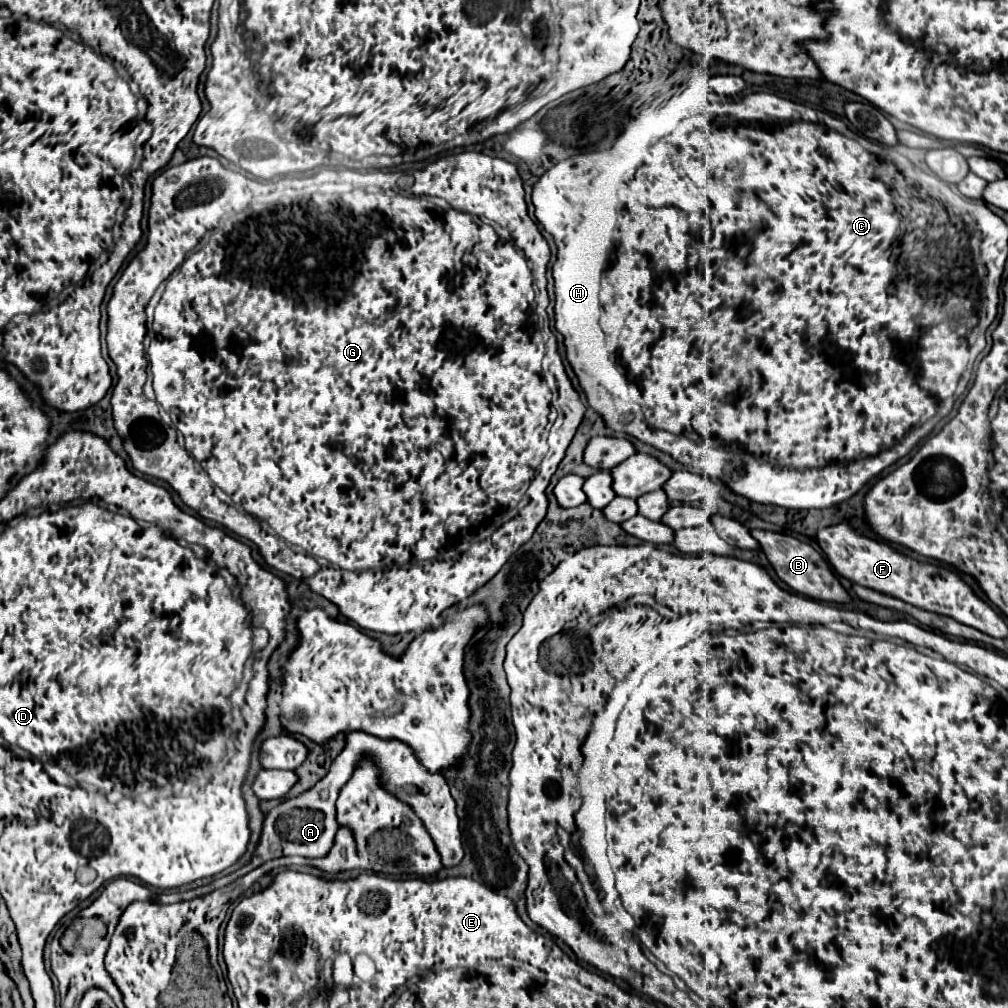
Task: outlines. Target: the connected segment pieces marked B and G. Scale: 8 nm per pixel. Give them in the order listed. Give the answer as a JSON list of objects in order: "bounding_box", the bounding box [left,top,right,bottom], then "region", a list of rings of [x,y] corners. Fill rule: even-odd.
[{"bounding_box":[751,530,851,604],"region":[[[751,530],[753,538],[759,540],[767,560],[771,562],[771,566],[775,568],[777,576],[791,586],[795,592],[815,598],[815,600],[823,600],[823,602],[837,602],[837,604],[849,604],[851,596],[849,592],[839,584],[839,580],[835,578],[835,574],[829,572],[829,564],[823,560],[823,556],[813,550],[809,544],[787,536],[787,534],[777,534],[777,532],[765,532],[765,530]]]},{"bounding_box":[107,150,585,634],"region":[[[465,150],[465,152],[459,152],[459,154],[443,156],[443,158],[435,160],[435,162],[431,162],[427,168],[411,170],[406,173],[409,172],[411,176],[415,178],[415,184],[407,190],[407,192],[409,192],[409,194],[407,194],[407,192],[399,192],[399,190],[397,190],[397,178],[400,178],[401,174],[403,174],[400,173],[400,171],[383,172],[382,170],[375,170],[360,172],[351,169],[341,169],[336,171],[331,168],[323,168],[322,173],[319,172],[314,176],[306,178],[285,176],[274,180],[254,180],[252,178],[247,178],[247,176],[241,174],[241,172],[233,172],[233,170],[225,168],[217,158],[209,158],[209,156],[195,158],[195,160],[189,160],[189,162],[185,162],[185,164],[167,168],[167,170],[163,170],[163,172],[153,180],[153,196],[151,196],[151,208],[149,208],[149,238],[147,238],[147,246],[145,246],[145,248],[129,262],[129,266],[123,270],[119,282],[117,282],[115,288],[113,288],[113,296],[111,296],[109,306],[107,306],[107,310],[109,310],[107,348],[109,348],[111,360],[113,360],[115,366],[117,366],[117,376],[119,376],[119,382],[117,382],[117,386],[113,388],[113,396],[111,396],[113,420],[115,420],[115,428],[117,428],[119,436],[121,436],[123,442],[125,442],[123,446],[125,446],[127,454],[129,454],[131,460],[133,460],[135,470],[139,470],[139,472],[143,472],[143,474],[149,474],[149,476],[155,476],[155,478],[159,478],[159,480],[169,482],[169,484],[179,492],[181,500],[183,500],[189,508],[193,508],[201,518],[213,520],[213,522],[217,522],[217,524],[229,528],[229,530],[235,532],[237,536],[243,536],[243,538],[255,542],[255,544],[259,546],[261,556],[265,558],[265,562],[267,562],[271,568],[275,568],[275,570],[279,570],[279,572],[283,572],[283,574],[289,574],[289,576],[293,576],[293,578],[297,578],[297,580],[309,580],[309,578],[311,578],[311,590],[313,590],[315,594],[325,596],[325,598],[331,600],[333,604],[337,604],[343,616],[347,616],[349,620],[353,620],[355,624],[359,624],[359,626],[365,628],[365,630],[375,630],[375,632],[383,632],[383,634],[423,632],[423,630],[427,630],[427,628],[433,628],[433,626],[441,620],[441,614],[443,614],[447,608],[451,608],[451,606],[455,606],[457,602],[469,598],[473,592],[477,592],[477,588],[481,588],[483,584],[487,584],[487,582],[501,570],[501,566],[509,560],[509,556],[513,556],[513,554],[517,552],[517,548],[521,548],[521,544],[525,544],[525,542],[533,536],[537,524],[545,518],[545,512],[547,512],[547,506],[549,506],[545,488],[549,486],[549,480],[551,480],[551,476],[555,474],[559,462],[563,460],[565,450],[567,450],[571,438],[575,436],[575,432],[577,432],[577,428],[579,428],[579,424],[581,424],[581,420],[583,420],[583,414],[585,414],[585,406],[581,404],[579,394],[577,394],[575,388],[571,386],[571,380],[569,380],[567,374],[565,374],[565,368],[563,368],[563,362],[561,362],[561,356],[559,356],[559,354],[551,354],[551,352],[547,354],[549,360],[551,360],[551,368],[549,368],[549,370],[553,372],[555,382],[557,382],[557,400],[553,402],[553,406],[555,406],[557,410],[551,406],[551,390],[549,390],[549,386],[547,386],[547,382],[545,382],[545,378],[543,378],[541,360],[543,360],[543,356],[545,356],[545,342],[543,342],[543,336],[541,336],[539,328],[537,328],[535,322],[531,320],[531,314],[533,314],[533,286],[531,286],[533,280],[531,280],[531,270],[527,268],[525,258],[517,252],[515,244],[523,248],[527,260],[533,264],[533,278],[535,278],[535,284],[537,284],[537,288],[539,288],[539,292],[541,292],[541,294],[539,294],[539,306],[541,306],[541,308],[547,308],[547,304],[549,304],[549,300],[547,300],[547,290],[545,290],[545,286],[547,286],[545,272],[547,272],[547,262],[549,262],[549,244],[547,244],[545,236],[541,234],[541,230],[537,228],[537,224],[531,220],[531,216],[529,216],[529,212],[527,212],[523,180],[521,180],[521,176],[519,176],[519,172],[517,172],[517,166],[511,164],[511,162],[507,162],[507,160],[503,160],[503,158],[487,156],[487,154],[475,152],[475,150]],[[391,189],[397,190],[397,194],[391,194],[391,192],[389,192]],[[353,190],[363,190],[370,193],[375,193],[377,190],[387,190],[387,192],[385,192],[387,196],[383,194],[383,196],[379,198],[379,204],[377,204],[377,206],[373,206],[373,208],[369,208],[369,210],[365,210],[365,212],[357,212],[357,210],[353,210],[353,206],[349,206],[349,204],[345,204],[345,202],[341,200],[341,196],[345,194],[345,192],[352,192]],[[427,196],[441,196],[441,198],[445,198],[445,200],[449,202],[449,208],[439,208],[439,206],[435,206],[433,202],[427,200]],[[481,216],[485,216],[485,218],[497,222],[499,226],[505,226],[507,230],[511,230],[511,236],[513,236],[513,242],[515,242],[515,244],[513,244],[511,240],[503,240],[503,238],[493,230],[493,226],[489,226],[489,224],[485,224],[485,222],[481,220]],[[209,228],[215,228],[213,234],[211,234],[211,238],[207,240],[205,246],[201,246],[199,250],[193,252],[193,248],[199,244],[199,240],[205,236],[205,232],[207,232]],[[173,270],[177,270],[177,272],[167,280],[165,292],[163,292],[163,296],[161,296],[161,300],[159,300],[159,304],[157,304],[157,308],[155,308],[155,320],[153,320],[155,340],[145,340],[145,337],[150,330],[150,328],[145,328],[145,320],[147,320],[147,318],[145,318],[145,306],[147,306],[149,298],[153,296],[153,292],[159,288],[159,284],[161,284]],[[215,488],[223,490],[223,492],[231,498],[233,504],[227,504],[227,502],[219,500],[219,496],[215,494]],[[525,492],[527,492],[527,496],[529,496],[529,506],[521,508],[521,510],[517,512],[515,518],[511,518],[511,520],[507,520],[505,524],[501,524],[501,526],[499,526],[491,536],[487,536],[485,540],[471,542],[469,550],[463,552],[463,554],[459,554],[457,558],[453,558],[453,560],[451,560],[451,558],[441,558],[441,552],[447,552],[447,550],[449,550],[449,544],[459,546],[463,540],[469,540],[473,534],[477,534],[479,528],[487,528],[487,526],[493,522],[493,518],[495,518],[497,514],[503,514],[505,510],[517,508],[517,504],[523,500]],[[291,546],[299,546],[299,548],[303,548],[303,550],[305,550],[307,554],[311,554],[311,556],[321,556],[321,558],[329,560],[331,564],[335,564],[337,568],[323,568],[323,566],[319,566],[317,562],[313,562],[311,556],[293,552]]]}]

